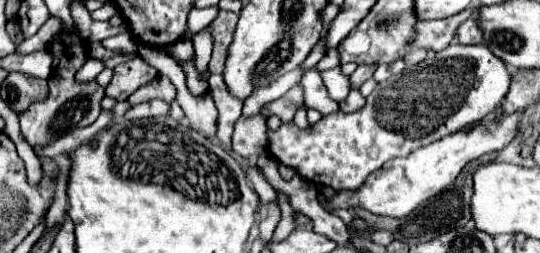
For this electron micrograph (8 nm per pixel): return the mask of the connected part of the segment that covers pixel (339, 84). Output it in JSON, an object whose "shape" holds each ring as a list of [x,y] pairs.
{"shape":[[[340,68],[324,70],[320,76],[322,76],[322,80],[324,80],[324,86],[328,88],[330,98],[334,98],[334,100],[344,100],[344,98],[348,96],[348,92],[352,90],[352,86],[350,86],[350,76],[344,76]]]}

